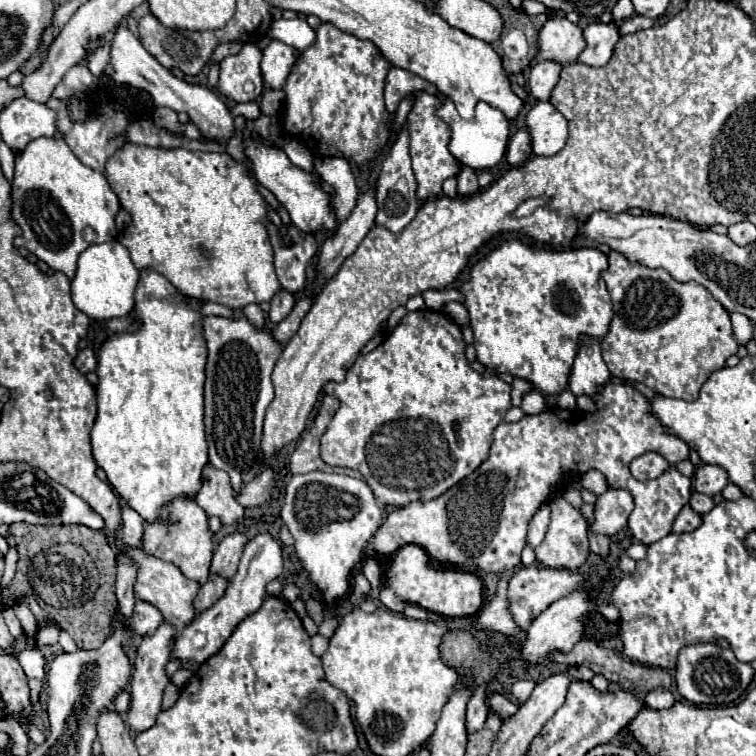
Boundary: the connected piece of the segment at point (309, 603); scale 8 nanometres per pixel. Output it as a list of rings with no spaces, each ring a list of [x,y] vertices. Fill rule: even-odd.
[[[308,598],[308,600],[306,600],[306,612],[308,612],[308,616],[310,616],[316,624],[320,624],[320,622],[324,620],[324,608],[322,608],[322,604],[316,602],[314,598]]]

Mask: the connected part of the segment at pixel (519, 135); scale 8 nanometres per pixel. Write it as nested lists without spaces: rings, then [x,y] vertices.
[[[522,128],[512,136],[512,140],[508,144],[506,160],[508,160],[510,166],[522,166],[530,156],[532,156],[530,134],[526,134],[526,128]]]

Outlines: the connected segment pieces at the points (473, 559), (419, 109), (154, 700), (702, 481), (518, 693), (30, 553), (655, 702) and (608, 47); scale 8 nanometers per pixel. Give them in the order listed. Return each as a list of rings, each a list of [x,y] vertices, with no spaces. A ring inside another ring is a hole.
[[[606,384],[598,394],[594,394],[596,412],[582,412],[582,410],[564,410],[564,408],[548,408],[534,416],[524,416],[514,424],[500,424],[494,430],[494,442],[490,448],[490,456],[482,462],[476,472],[466,476],[462,482],[452,486],[436,500],[418,500],[408,506],[396,508],[388,514],[384,524],[378,528],[374,538],[366,546],[366,554],[378,554],[382,558],[390,556],[404,544],[422,546],[436,564],[442,566],[456,566],[468,572],[484,570],[484,572],[510,572],[520,564],[520,552],[526,546],[528,524],[536,510],[552,498],[552,486],[560,490],[566,488],[568,478],[576,480],[582,478],[588,470],[600,470],[606,476],[610,488],[628,490],[634,498],[634,512],[628,516],[628,532],[640,544],[650,546],[660,538],[672,532],[672,522],[678,512],[688,504],[692,494],[692,480],[682,476],[674,466],[680,460],[690,456],[690,448],[680,438],[674,438],[666,432],[664,426],[648,412],[648,400],[638,390],[628,384]],[[646,452],[662,454],[672,468],[664,472],[658,480],[640,482],[630,474],[630,462]]]
[[[416,92],[416,104],[412,112],[408,114],[410,122],[410,158],[412,158],[412,170],[416,174],[418,182],[418,198],[428,200],[442,194],[442,182],[450,176],[456,176],[460,172],[460,162],[450,154],[448,142],[450,142],[450,128],[446,122],[442,122],[436,116],[436,110],[440,106],[440,100],[428,92]]]
[[[162,622],[158,626],[158,630],[152,636],[144,636],[140,646],[138,646],[138,654],[136,654],[136,662],[134,662],[134,674],[132,674],[132,700],[130,700],[130,710],[128,710],[128,724],[134,732],[144,732],[148,728],[152,728],[156,724],[156,716],[160,714],[160,704],[162,704],[162,692],[166,688],[166,684],[170,682],[164,668],[170,660],[170,648],[172,648],[172,640],[176,636],[176,630],[170,622]]]
[[[704,464],[694,474],[694,490],[700,494],[706,494],[710,498],[720,494],[726,484],[728,484],[728,474],[720,466]]]
[[[518,680],[518,682],[512,686],[512,696],[514,696],[520,704],[524,704],[524,702],[530,698],[534,686],[536,686],[536,684],[530,682],[530,680]]]
[[[16,522],[10,524],[6,542],[10,548],[18,550],[18,570],[10,584],[12,600],[2,602],[2,606],[10,606],[14,600],[20,600],[24,592],[30,592],[38,604],[52,614],[58,626],[74,638],[78,648],[98,648],[112,632],[110,626],[116,612],[116,598],[112,602],[116,582],[116,554],[110,550],[106,536],[80,524],[32,526],[26,522]],[[68,610],[78,610],[80,618],[70,616]]]
[[[652,690],[650,694],[644,696],[644,704],[654,710],[666,710],[666,708],[672,708],[674,696],[668,690]]]
[[[602,22],[588,24],[584,28],[586,48],[582,50],[578,62],[586,64],[586,66],[594,66],[594,68],[608,64],[618,38],[620,38],[620,34],[618,34],[618,26],[614,22],[610,22],[610,24],[602,24]]]

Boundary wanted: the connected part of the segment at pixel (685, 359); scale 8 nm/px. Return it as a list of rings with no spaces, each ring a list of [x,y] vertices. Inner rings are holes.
[[[618,252],[608,254],[608,270],[602,272],[606,288],[612,298],[614,318],[610,322],[608,334],[602,338],[602,356],[614,378],[642,382],[654,392],[670,398],[694,400],[700,386],[706,382],[708,374],[720,370],[728,356],[738,352],[734,332],[730,328],[728,312],[710,298],[710,292],[694,282],[680,284],[666,274],[662,268],[646,268],[638,262],[630,262]]]

